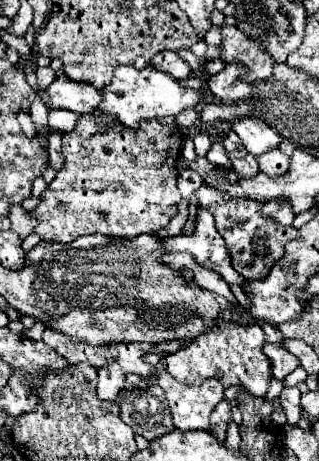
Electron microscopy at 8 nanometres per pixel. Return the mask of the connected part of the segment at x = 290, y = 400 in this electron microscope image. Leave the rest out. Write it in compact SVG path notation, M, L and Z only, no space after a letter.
M284 388L280 394L280 406L286 414L288 426L296 426L298 420L302 418L302 408L300 408L300 390L294 388Z

